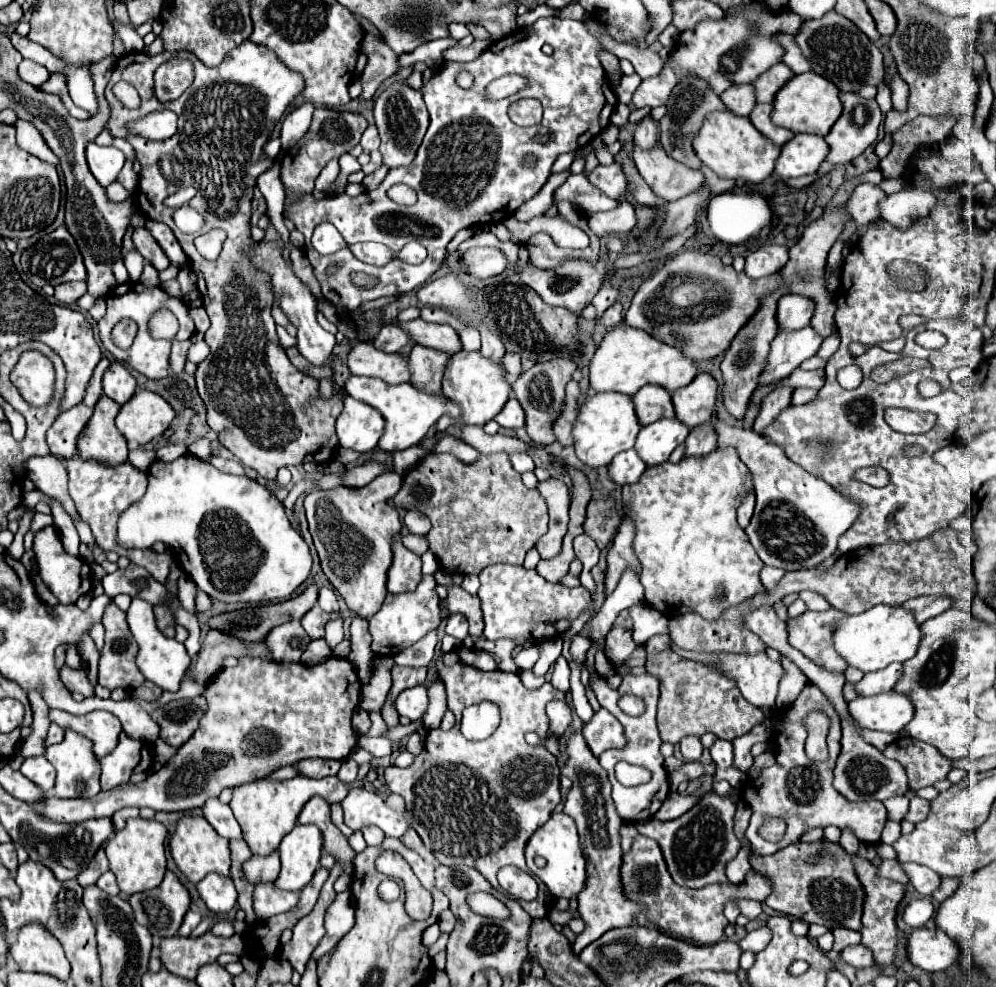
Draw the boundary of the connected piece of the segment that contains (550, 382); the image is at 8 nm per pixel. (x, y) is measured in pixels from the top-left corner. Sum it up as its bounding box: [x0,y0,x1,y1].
[515,359,575,445]

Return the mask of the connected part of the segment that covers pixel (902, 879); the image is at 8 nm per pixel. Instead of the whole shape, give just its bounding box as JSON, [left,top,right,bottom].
[879,859,909,883]

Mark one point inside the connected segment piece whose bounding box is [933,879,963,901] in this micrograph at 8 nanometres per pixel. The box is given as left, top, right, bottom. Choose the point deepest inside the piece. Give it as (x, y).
(948, 886)

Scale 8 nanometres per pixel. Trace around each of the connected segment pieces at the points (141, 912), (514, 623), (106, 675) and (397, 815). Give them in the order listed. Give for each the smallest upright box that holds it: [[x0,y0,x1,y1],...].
[[129,871,191,937],[479,565,591,645],[99,605,145,689],[341,789,409,837]]

